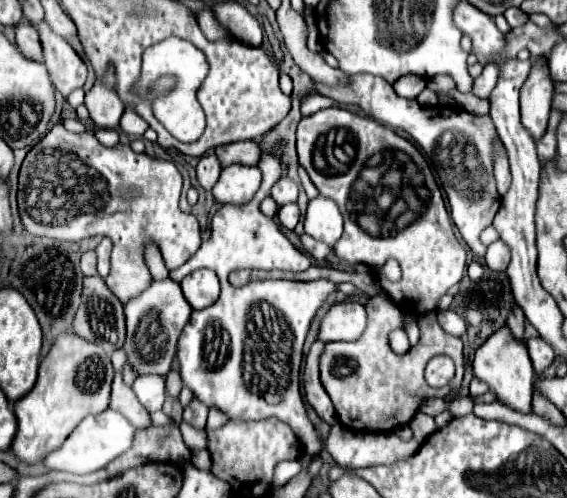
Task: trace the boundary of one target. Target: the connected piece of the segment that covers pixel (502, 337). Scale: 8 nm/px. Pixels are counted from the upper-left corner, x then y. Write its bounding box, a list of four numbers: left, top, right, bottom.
[474,325,534,413]

